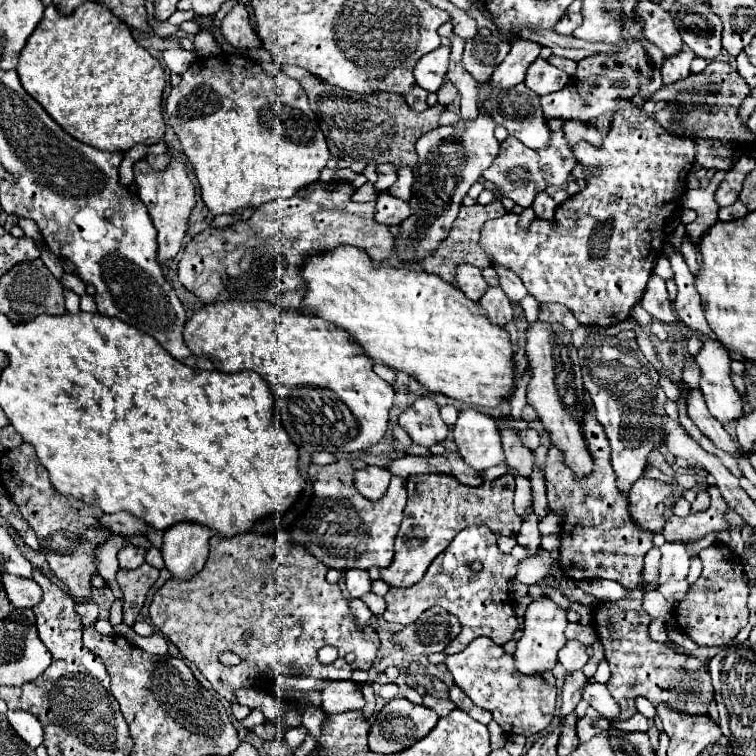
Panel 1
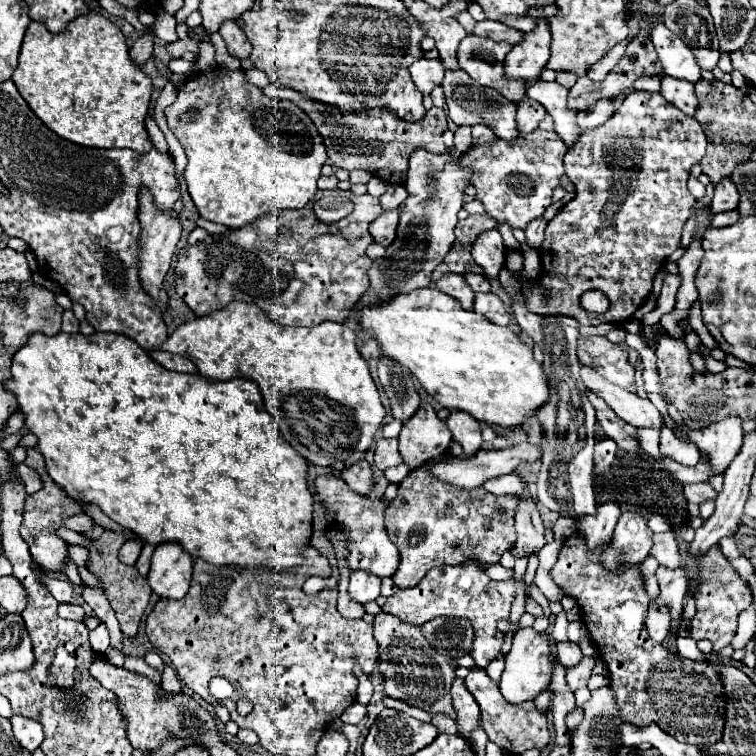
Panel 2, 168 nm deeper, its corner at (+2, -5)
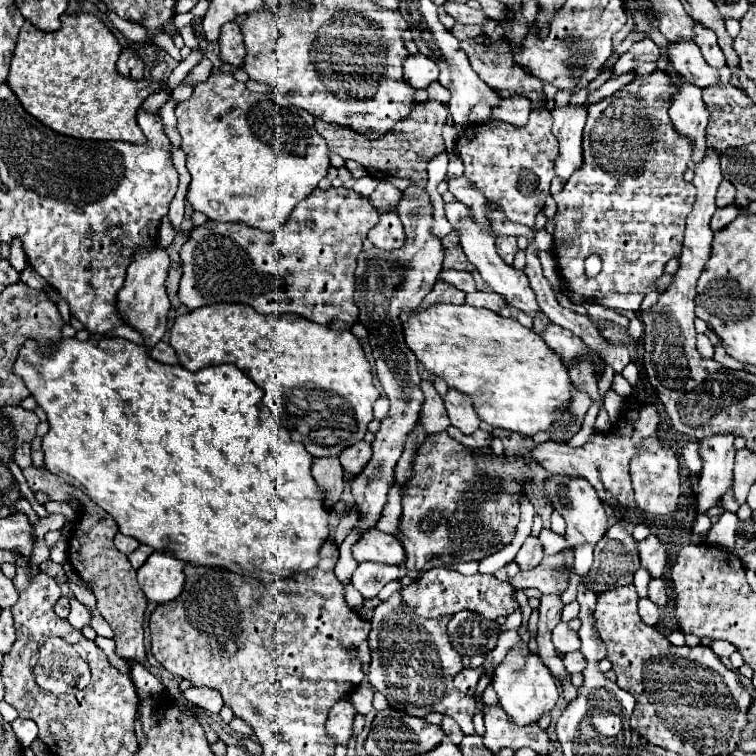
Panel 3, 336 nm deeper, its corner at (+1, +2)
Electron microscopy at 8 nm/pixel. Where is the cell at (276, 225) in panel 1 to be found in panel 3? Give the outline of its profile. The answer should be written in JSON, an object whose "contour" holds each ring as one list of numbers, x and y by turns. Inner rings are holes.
{"contour":[[316,188,308,200,300,202,289,220,276,232,262,232,240,222,212,222,196,226,180,250,182,280,178,298,190,310,218,304,240,302,256,308,260,314,292,312,306,316,318,324,336,330,350,330,358,320,358,306,354,304,354,270,356,258,362,252,362,242,372,226,378,224,378,212,368,196,348,188]]}

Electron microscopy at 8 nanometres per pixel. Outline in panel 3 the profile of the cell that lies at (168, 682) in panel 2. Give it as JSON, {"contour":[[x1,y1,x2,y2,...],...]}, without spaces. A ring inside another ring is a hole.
{"contour":[[190,688,184,692,184,698,188,702,192,702,194,706,202,706,204,710,208,710,212,714,218,714,224,706,222,696,212,688]]}

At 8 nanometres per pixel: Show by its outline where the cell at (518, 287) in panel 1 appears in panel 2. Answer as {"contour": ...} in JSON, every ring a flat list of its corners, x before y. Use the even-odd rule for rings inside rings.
{"contour":[[493,227,493,229,485,231,483,235,479,235,473,243,471,255,485,269,485,275,495,279,505,261,505,245,503,245,499,229]]}

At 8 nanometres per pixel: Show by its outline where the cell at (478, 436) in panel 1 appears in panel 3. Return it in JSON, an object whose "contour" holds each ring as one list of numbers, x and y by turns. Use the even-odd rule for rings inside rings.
{"contour":[[448,390,448,396,444,398,444,404,446,404,452,426,460,428,464,434,472,434,474,430,478,430,480,420,476,416,474,408,472,408,472,402,466,396,462,396,456,390]]}

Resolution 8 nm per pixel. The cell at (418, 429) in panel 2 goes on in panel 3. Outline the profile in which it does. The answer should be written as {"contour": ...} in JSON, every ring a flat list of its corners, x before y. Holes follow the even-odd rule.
{"contour":[[422,380,420,388,424,392,424,404,422,404,422,412,420,412,422,428,426,430,426,434,444,432,450,426,450,420,446,416,446,408,444,408,444,400,436,394,432,382]]}

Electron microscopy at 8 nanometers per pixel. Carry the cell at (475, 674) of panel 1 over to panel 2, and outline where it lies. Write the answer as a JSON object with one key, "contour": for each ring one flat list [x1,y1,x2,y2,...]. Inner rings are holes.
{"contour":[[471,669,471,673,465,679,465,685,481,707,481,723,483,723,483,729,485,729,489,741,497,743,501,749,505,749,507,753,515,753,515,755,521,755,523,751,527,751,531,747,543,749,549,743,547,715,539,713,535,703,521,703,521,705,505,703,505,699,501,699,499,687,489,681,489,677,483,669]]}

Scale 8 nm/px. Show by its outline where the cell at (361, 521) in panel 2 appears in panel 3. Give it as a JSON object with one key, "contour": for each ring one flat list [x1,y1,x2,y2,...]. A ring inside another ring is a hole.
{"contour":[[370,528,370,532,364,532,352,546,352,554,356,562,380,562,390,566,400,566,404,560,404,548,398,538,380,532,378,528]]}

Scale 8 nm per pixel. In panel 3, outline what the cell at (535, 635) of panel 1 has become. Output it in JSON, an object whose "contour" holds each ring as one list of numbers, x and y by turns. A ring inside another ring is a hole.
{"contour":[[522,640,516,646,512,646,508,650,506,658,502,660,502,664,496,666,492,686,498,694,500,706,506,710,506,714,518,726,536,722,544,712,552,710,558,700,558,688,556,688,556,682,550,674,550,670,546,668,546,664,542,664,542,658,538,654,530,652,528,644]]}

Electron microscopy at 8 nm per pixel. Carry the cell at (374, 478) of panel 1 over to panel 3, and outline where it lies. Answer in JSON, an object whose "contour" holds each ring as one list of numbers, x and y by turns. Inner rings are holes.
{"contour":[[362,440,362,442,352,444,350,448,346,448,338,458,340,458,344,470,346,470,350,476,358,476,358,472,362,472,362,468,364,468,366,462,370,460,370,456,372,456,370,444]]}

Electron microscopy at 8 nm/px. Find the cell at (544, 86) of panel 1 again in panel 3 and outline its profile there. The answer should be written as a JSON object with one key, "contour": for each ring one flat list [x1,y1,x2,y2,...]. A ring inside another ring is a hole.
{"contour":[[556,106,552,114,552,132,560,142,560,156,556,158,556,174,568,180,582,164,582,128,586,122,586,106]]}

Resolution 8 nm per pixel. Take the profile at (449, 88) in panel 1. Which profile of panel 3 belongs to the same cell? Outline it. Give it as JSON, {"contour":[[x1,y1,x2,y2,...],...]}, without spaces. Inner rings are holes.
{"contour":[[434,82,428,88,428,96,430,96,430,100,448,100,450,98,450,92,440,82]]}

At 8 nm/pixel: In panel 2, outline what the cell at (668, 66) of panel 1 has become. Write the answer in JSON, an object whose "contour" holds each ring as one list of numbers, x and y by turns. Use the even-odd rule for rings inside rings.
{"contour":[[663,75,661,77,661,95,671,105,681,109,687,117,695,117,695,111,699,109,699,103,697,103,697,97,695,97,693,83,685,81,685,79,675,79,675,77]]}

